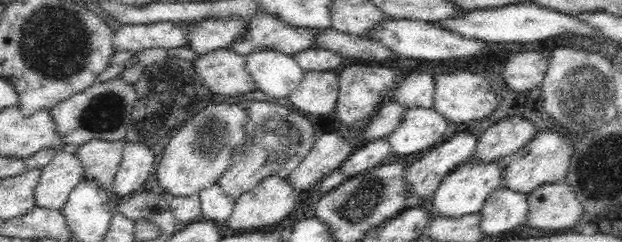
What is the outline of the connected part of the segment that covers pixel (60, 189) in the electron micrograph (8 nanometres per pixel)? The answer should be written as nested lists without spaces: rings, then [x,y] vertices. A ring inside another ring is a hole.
[[[57,152],[41,171],[35,188],[36,205],[60,211],[71,190],[83,179],[81,158],[76,153]]]

